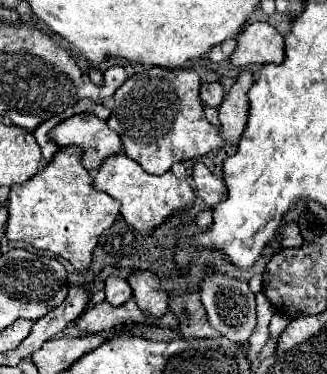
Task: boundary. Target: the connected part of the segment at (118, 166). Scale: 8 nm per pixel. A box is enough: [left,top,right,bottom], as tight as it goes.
[93,154,195,236]

